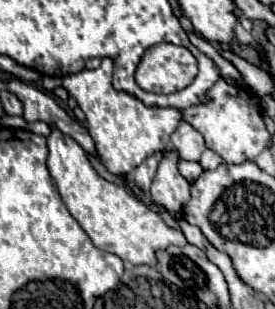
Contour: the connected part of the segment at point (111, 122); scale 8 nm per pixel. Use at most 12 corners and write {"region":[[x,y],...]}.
{"region":[[112,60],[64,76],[96,156],[130,174],[170,144],[174,108],[112,88]]}

